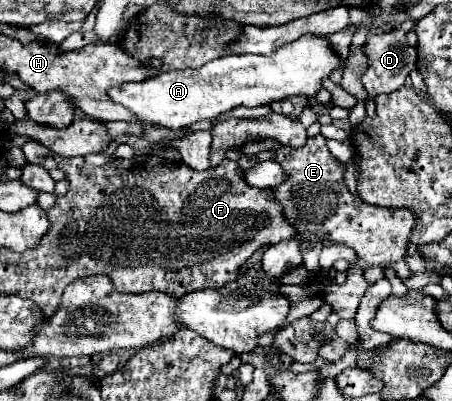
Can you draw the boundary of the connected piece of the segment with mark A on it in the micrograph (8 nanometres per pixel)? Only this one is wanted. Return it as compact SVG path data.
M303 35L297 41L281 45L273 55L229 55L229 57L219 57L215 61L205 63L199 69L183 69L183 71L167 71L149 79L143 79L139 83L127 83L119 87L111 87L107 91L107 97L113 103L121 103L125 109L129 109L135 119L143 125L157 125L165 127L171 131L189 127L197 121L209 121L219 117L221 113L227 113L239 105L245 107L257 107L257 105L269 105L273 101L291 97L291 95L307 95L313 97L321 89L321 79L329 77L331 71L335 71L343 61L335 55L331 49L327 37L313 37L313 35Z

